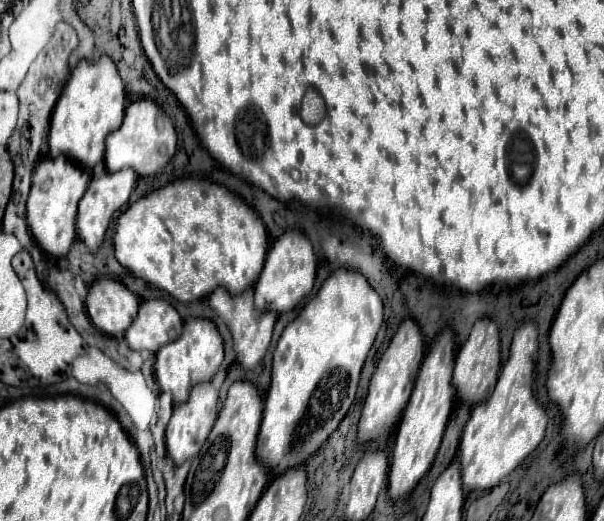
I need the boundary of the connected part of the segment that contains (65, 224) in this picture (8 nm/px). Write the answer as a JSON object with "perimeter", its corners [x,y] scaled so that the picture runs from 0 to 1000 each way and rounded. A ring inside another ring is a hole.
{"perimeter":[[[106,299],[93,307],[70,307],[56,330],[60,334],[53,338],[53,365],[43,392],[46,441],[83,495],[103,495],[116,484],[126,457],[126,399],[132,380],[139,376],[139,365],[146,361],[149,338],[142,326]]]}

